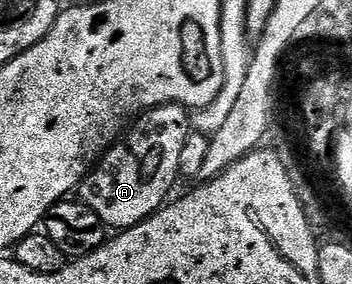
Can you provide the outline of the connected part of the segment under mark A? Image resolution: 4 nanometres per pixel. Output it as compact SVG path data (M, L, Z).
M168 103L145 112L85 176L79 188L80 202L95 209L109 229L134 227L151 218L165 206L173 182L178 182L181 174L179 157L183 153L183 141L187 141L190 134L190 112L178 103Z

